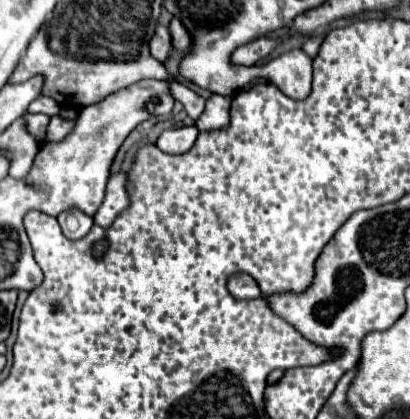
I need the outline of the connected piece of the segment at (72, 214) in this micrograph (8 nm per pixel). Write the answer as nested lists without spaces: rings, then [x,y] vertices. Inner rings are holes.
[[[78,209],[60,213],[58,215],[58,223],[60,223],[60,227],[62,227],[62,231],[64,231],[64,235],[68,239],[80,239],[80,237],[84,237],[90,231],[90,227],[94,225],[92,217],[86,215],[86,213],[82,213],[82,211],[78,211]]]

